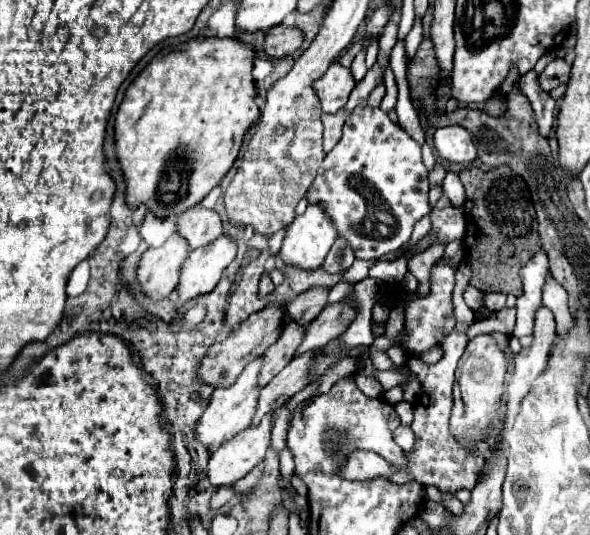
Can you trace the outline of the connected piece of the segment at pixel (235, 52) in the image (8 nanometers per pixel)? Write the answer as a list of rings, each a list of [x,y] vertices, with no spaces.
[[[211,37],[211,39],[191,39],[187,51],[173,51],[167,57],[155,57],[145,69],[143,73],[139,73],[139,77],[127,87],[123,103],[119,105],[119,111],[115,115],[115,159],[119,161],[121,173],[123,173],[123,181],[127,185],[125,189],[125,203],[127,207],[135,209],[139,205],[145,205],[155,217],[159,219],[167,219],[171,215],[179,215],[183,211],[187,211],[189,207],[195,207],[203,201],[203,197],[221,183],[221,179],[225,177],[225,173],[231,169],[233,161],[237,159],[237,153],[241,149],[243,143],[243,135],[245,131],[259,119],[259,107],[255,103],[255,81],[251,77],[251,69],[253,69],[253,59],[255,59],[255,51],[251,51],[247,45],[243,45],[241,41],[233,39],[233,37]]]

